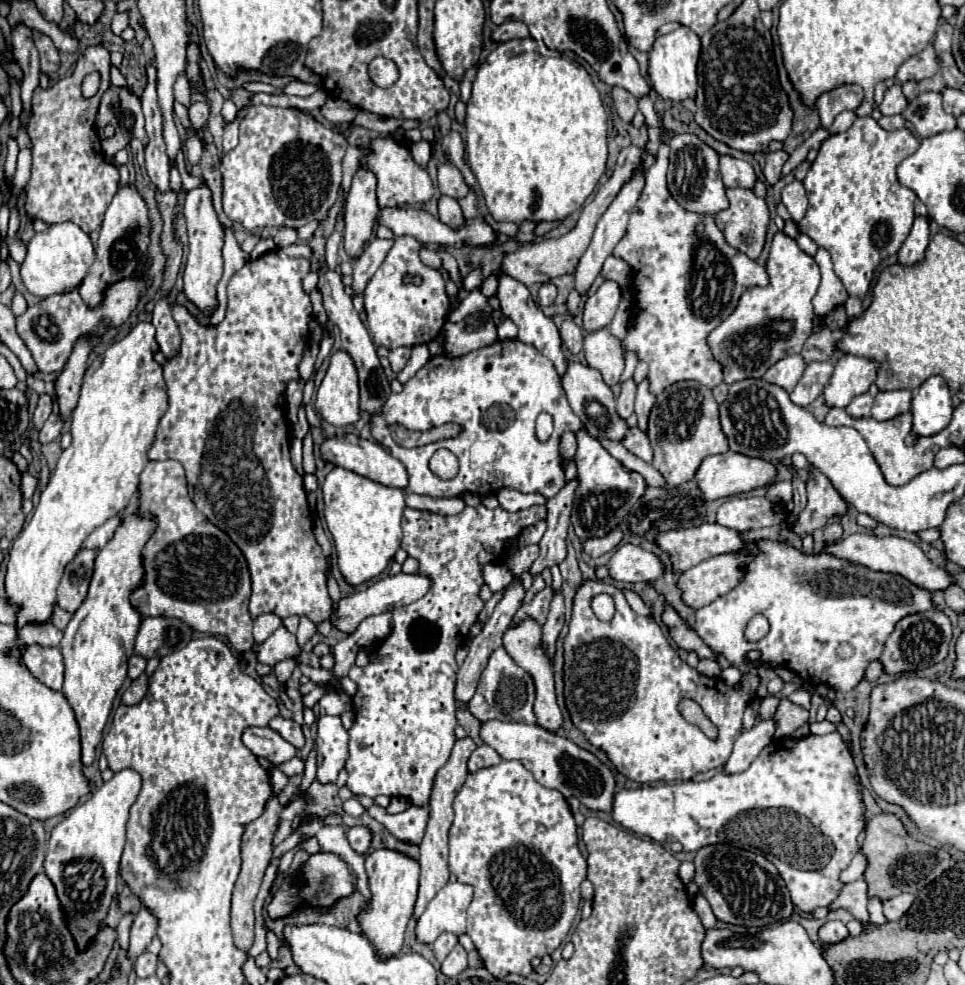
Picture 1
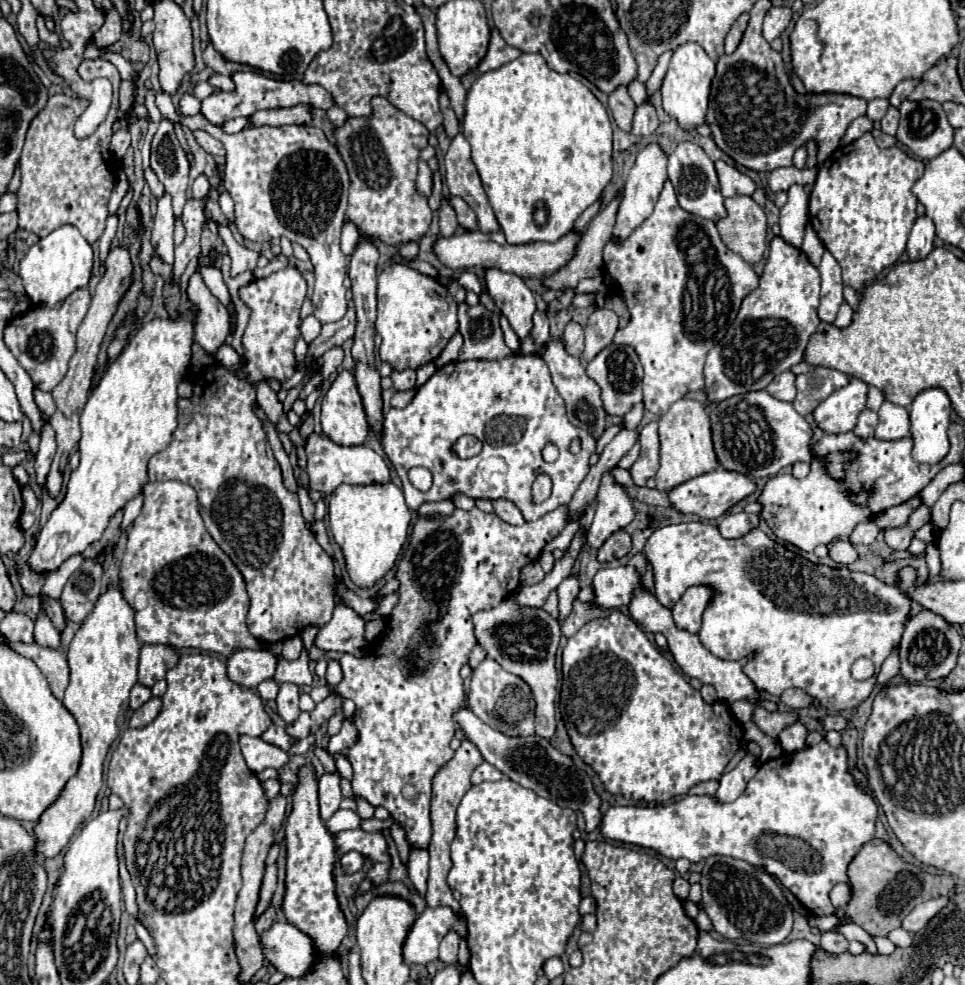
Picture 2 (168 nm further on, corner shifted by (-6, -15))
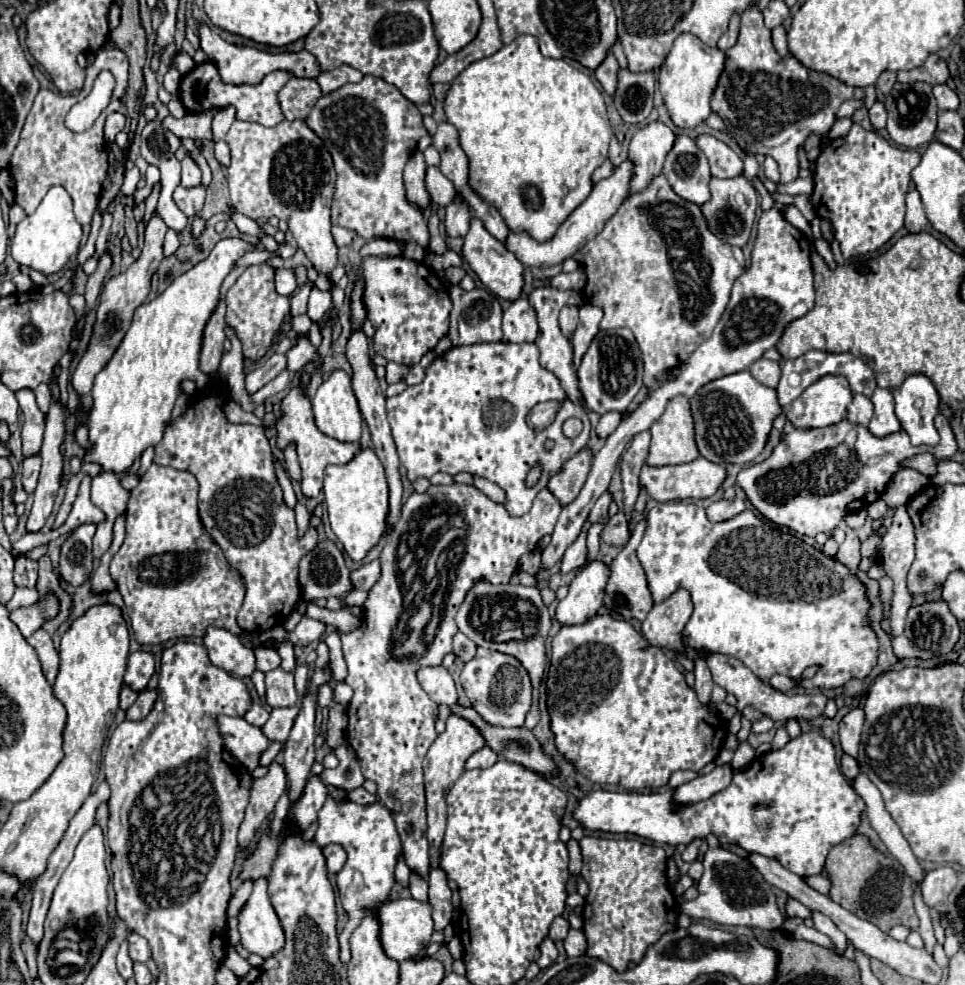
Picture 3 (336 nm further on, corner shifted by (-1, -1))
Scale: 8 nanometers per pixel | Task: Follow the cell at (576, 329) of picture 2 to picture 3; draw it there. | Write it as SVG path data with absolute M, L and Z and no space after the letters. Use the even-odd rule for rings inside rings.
M563 306L561 314L559 314L559 326L561 326L563 336L571 338L577 328L577 322L579 322L579 308L577 306Z

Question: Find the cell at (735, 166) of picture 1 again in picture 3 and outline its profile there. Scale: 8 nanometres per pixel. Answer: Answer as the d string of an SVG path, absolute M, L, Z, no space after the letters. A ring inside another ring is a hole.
M701 134L695 138L695 144L707 156L707 160L711 164L711 174L715 178L733 178L743 172L743 160L725 142L721 142L709 134Z

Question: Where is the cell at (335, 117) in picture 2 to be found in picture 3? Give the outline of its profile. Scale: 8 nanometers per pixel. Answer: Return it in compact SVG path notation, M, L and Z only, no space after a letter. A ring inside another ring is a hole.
M339 66L339 68L333 68L333 70L321 72L317 82L319 82L323 94L327 94L327 92L333 92L347 82L359 82L361 78L363 78L363 74L359 70L355 70L351 66Z

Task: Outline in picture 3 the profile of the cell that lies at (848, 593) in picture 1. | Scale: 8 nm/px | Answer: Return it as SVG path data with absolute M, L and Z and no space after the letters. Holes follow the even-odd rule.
M665 502L665 504L657 504L655 508L651 508L647 512L647 530L645 530L645 536L643 536L641 544L637 546L637 558L639 558L639 562L641 562L643 570L645 570L647 586L649 586L649 592L651 592L655 604L667 600L679 588L685 588L691 594L693 614L691 614L691 620L685 624L681 640L685 642L687 648L695 650L701 658L705 658L709 654L725 654L725 656L741 660L763 682L767 682L775 674L783 674L783 676L793 678L797 682L797 686L807 688L807 690L813 690L813 688L837 688L837 686L843 686L851 678L865 678L873 670L873 666L877 662L877 638L875 638L875 632L865 622L865 612L869 610L869 602L867 602L865 588L861 586L859 578L855 578L847 570L845 564L835 562L835 560L823 556L823 552L819 548L805 544L801 538L797 538L793 534L783 534L777 526L767 524L761 518L757 518L755 512L745 510L745 512L737 514L731 520L713 524L713 522L707 520L705 510L701 506L697 506L697 504L693 504L693 502ZM813 664L819 666L819 672L815 674L815 678L803 680L803 676L801 676L803 670L813 666Z

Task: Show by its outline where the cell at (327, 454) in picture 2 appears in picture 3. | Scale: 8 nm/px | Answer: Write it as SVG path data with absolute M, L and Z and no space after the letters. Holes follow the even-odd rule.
M307 362L301 370L301 386L291 388L287 392L287 396L281 400L281 418L275 422L277 428L277 448L285 450L287 444L295 444L297 456L299 456L299 464L301 464L301 472L303 472L303 480L301 480L301 492L307 498L317 498L321 492L321 482L323 482L323 470L327 464L347 464L357 452L359 452L359 444L347 444L347 442L339 442L333 440L329 436L325 436L323 432L319 432L319 428L315 426L313 420L313 410L311 410L311 400L307 394L311 376L315 372L317 364Z

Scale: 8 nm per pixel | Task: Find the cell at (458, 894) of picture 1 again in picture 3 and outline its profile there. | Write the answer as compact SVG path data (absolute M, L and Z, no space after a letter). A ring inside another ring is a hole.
M415 898L391 900L391 902L383 904L377 912L377 920L379 920L379 940L383 946L383 952L397 962L409 960L413 956L417 956L421 950L425 950L429 944L429 938L433 934L431 904L423 904Z

